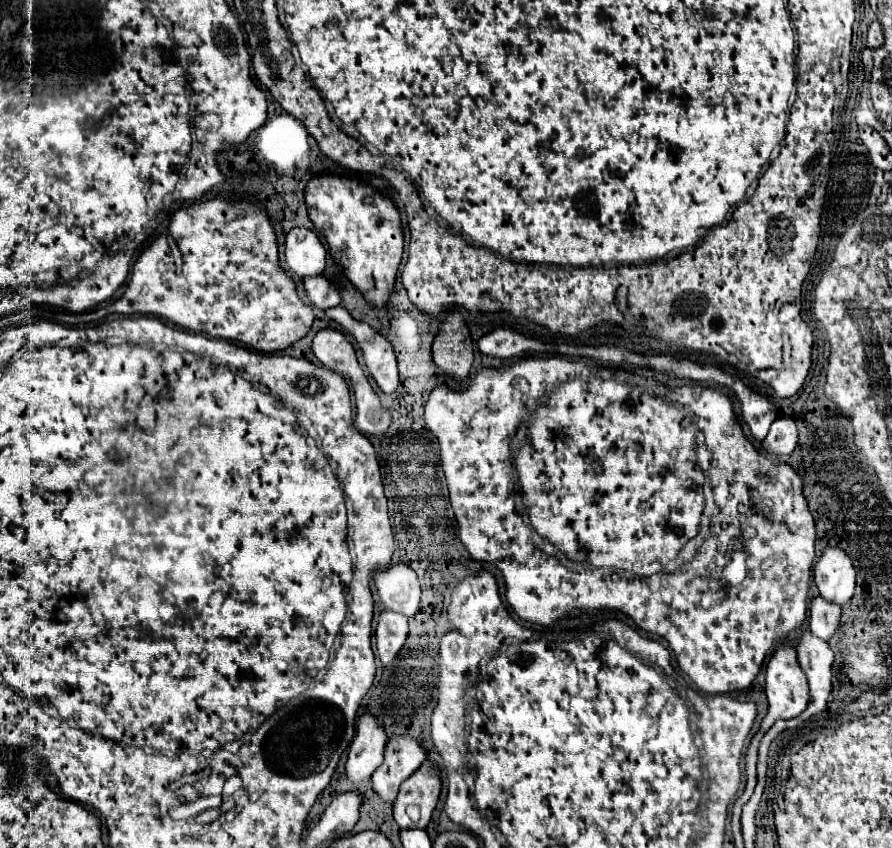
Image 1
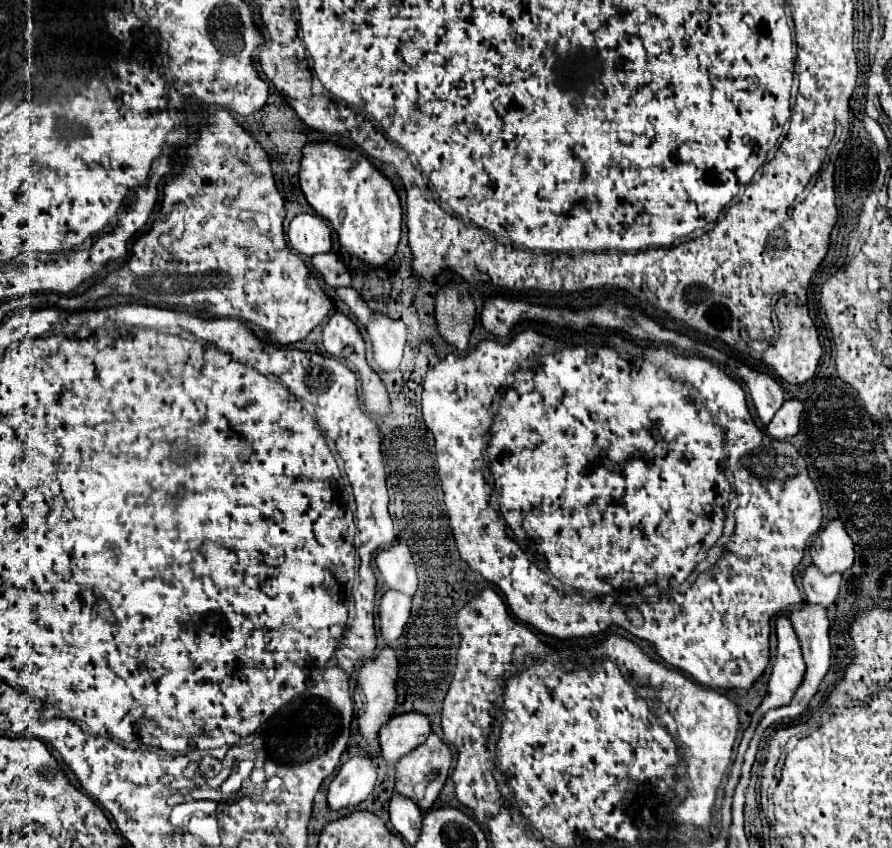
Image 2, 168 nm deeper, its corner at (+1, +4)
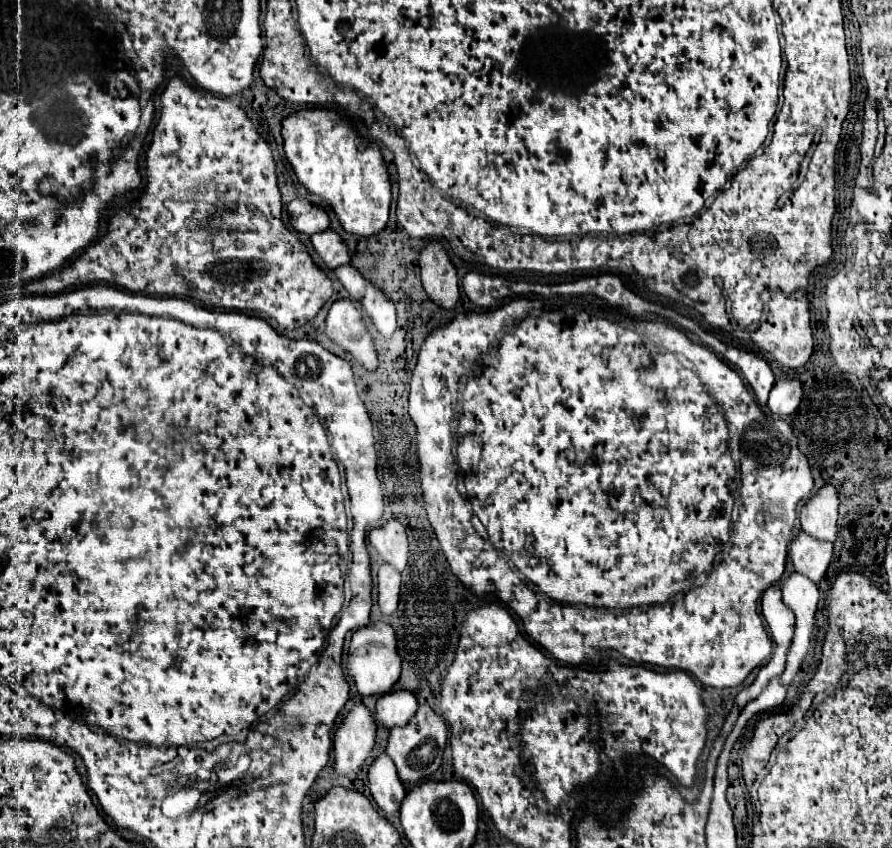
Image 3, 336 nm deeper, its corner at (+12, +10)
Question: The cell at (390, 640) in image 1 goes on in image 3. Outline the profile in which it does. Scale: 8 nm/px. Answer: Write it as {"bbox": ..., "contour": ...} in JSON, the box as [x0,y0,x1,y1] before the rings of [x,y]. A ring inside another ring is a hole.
{"bbox":[378,564,400,614],"contour":[[[382,564],[378,570],[378,604],[384,614],[392,614],[400,598],[400,572],[390,564]]]}

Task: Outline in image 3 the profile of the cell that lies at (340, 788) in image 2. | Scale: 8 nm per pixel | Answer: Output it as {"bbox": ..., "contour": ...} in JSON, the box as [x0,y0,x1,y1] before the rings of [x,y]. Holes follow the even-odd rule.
{"bbox":[334,706,376,774],"contour":[[[354,706],[336,728],[334,754],[338,774],[356,774],[372,752],[376,740],[376,720],[366,706]]]}

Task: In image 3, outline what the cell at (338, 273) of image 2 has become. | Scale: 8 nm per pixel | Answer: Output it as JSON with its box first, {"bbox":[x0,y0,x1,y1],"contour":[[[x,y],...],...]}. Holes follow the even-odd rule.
{"bbox":[310,228,350,270],"contour":[[[328,228],[324,232],[318,232],[310,240],[312,240],[314,250],[320,254],[320,258],[328,264],[328,268],[334,270],[334,268],[350,262],[348,246],[346,246],[346,242],[342,240],[342,236],[338,232]]]}

